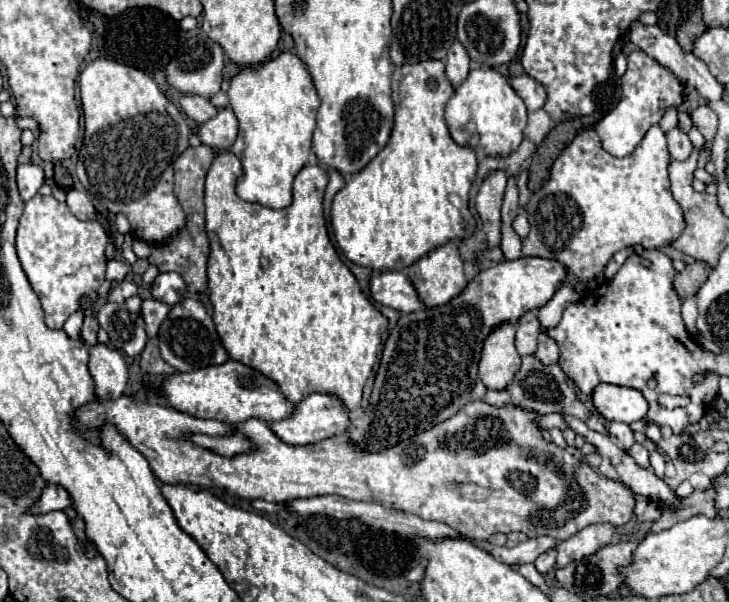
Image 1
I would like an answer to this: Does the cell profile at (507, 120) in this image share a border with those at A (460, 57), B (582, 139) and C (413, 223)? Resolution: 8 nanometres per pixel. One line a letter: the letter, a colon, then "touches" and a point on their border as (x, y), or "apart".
A: touches (465, 77)
B: apart
C: touches (448, 126)

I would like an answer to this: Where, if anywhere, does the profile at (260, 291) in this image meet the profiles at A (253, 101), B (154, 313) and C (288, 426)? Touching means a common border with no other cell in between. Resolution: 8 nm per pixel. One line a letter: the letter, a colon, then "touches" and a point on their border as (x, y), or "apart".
A: touches (255, 202)
B: apart
C: touches (328, 393)

